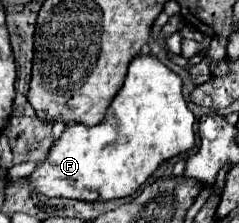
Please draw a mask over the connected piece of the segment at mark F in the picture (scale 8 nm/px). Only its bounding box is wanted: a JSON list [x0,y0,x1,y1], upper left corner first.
[20,55,194,201]

